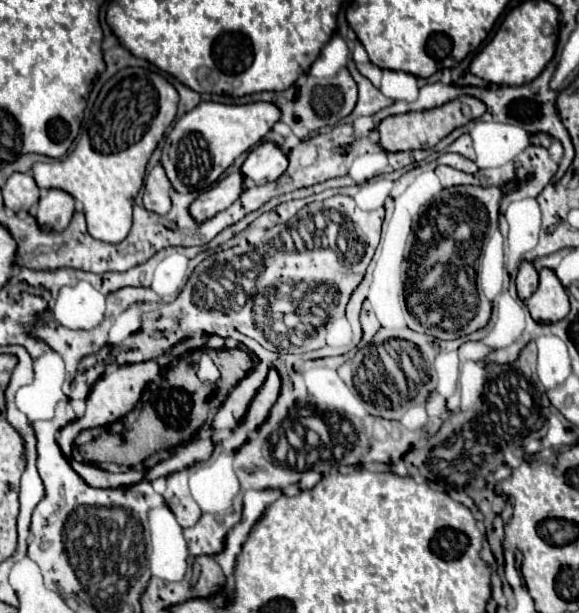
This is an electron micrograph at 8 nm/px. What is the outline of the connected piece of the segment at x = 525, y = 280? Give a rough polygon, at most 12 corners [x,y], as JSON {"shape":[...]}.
{"shape":[[521,263],[515,283],[523,301],[535,293],[539,273]]}

